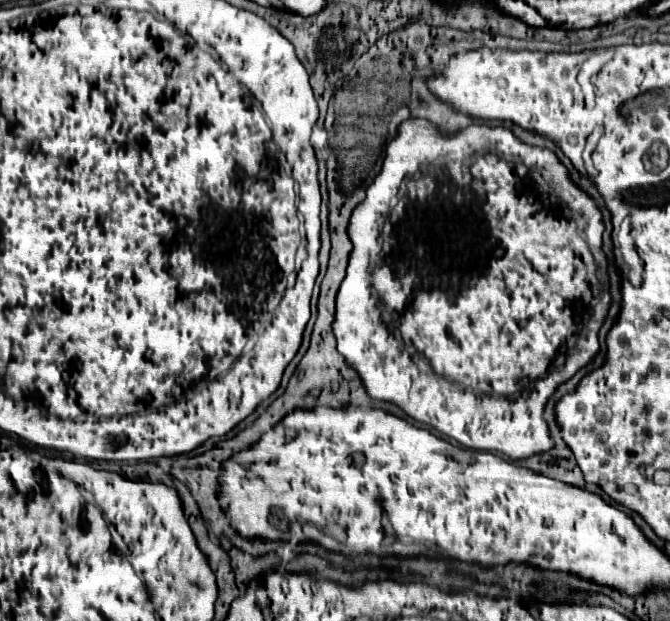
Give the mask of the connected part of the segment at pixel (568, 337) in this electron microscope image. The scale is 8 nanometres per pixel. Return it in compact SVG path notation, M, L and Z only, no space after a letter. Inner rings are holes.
M416 118L402 122L402 126L398 130L398 138L394 138L394 142L390 142L390 146L386 148L382 172L366 188L368 196L366 196L364 204L358 206L350 218L348 232L350 232L350 240L354 242L356 250L354 250L352 260L348 264L348 274L342 282L342 292L338 292L334 334L336 334L336 342L338 342L338 352L360 374L360 378L362 378L362 382L372 398L390 400L390 402L398 404L410 418L414 418L422 424L434 426L438 432L458 440L466 448L494 450L494 452L502 452L502 454L510 456L512 460L518 460L518 458L528 458L532 454L546 452L552 448L552 438L550 438L548 426L544 422L546 400L552 396L552 392L556 390L556 386L560 382L572 378L598 352L596 332L600 330L600 326L607 316L611 297L609 291L605 290L598 302L598 298L592 294L592 286L596 282L596 265L599 266L598 277L600 277L601 268L608 267L608 260L602 250L602 234L605 226L600 209L590 196L586 196L582 190L578 190L570 182L568 170L558 162L558 158L550 150L524 146L516 140L510 142L510 138L506 142L504 138L498 138L498 136L502 136L502 132L510 132L510 130L504 130L502 127L491 128L484 126L484 124L473 124L467 129L443 136L436 132L436 126L430 126L430 122L418 122ZM402 184L406 186L406 208L402 210L400 218L390 220L392 200L398 198ZM578 228L582 229L584 238L578 234ZM382 266L388 268L388 278L384 278L384 280L378 278L376 280L378 284L374 284L374 280L372 280L374 268L382 268ZM412 270L414 270L412 282L408 282L410 288L406 288L404 284L406 284L406 278ZM406 294L412 294L412 300L406 300ZM384 306L388 306L394 312L396 322L398 322L398 330L402 334L400 338L396 338L388 330L388 326L382 318Z

